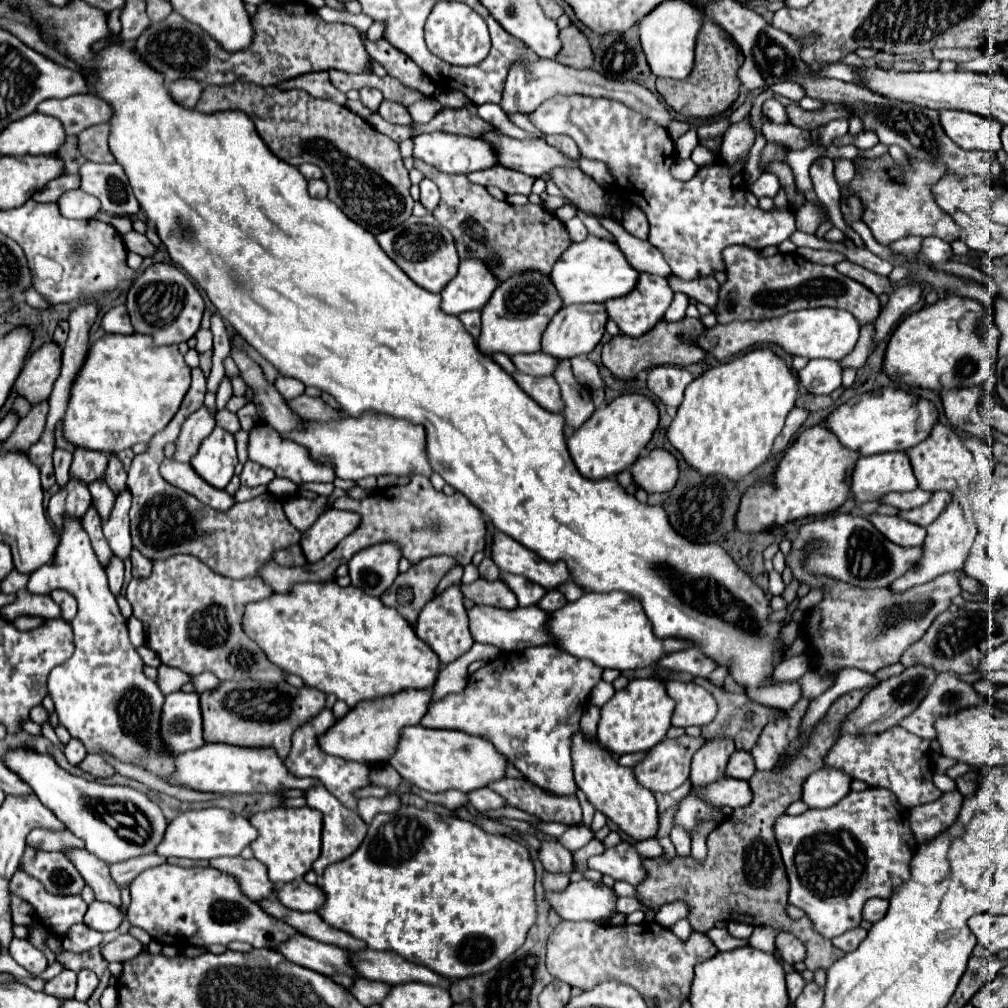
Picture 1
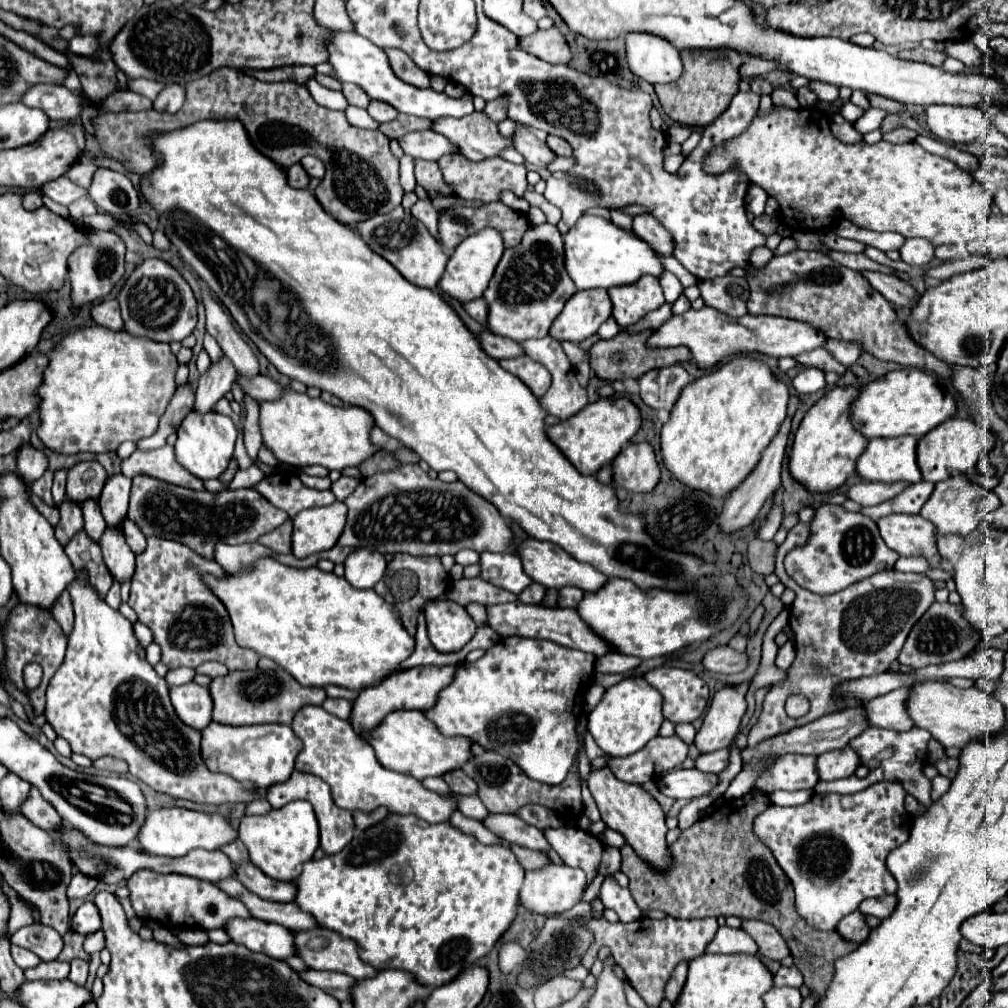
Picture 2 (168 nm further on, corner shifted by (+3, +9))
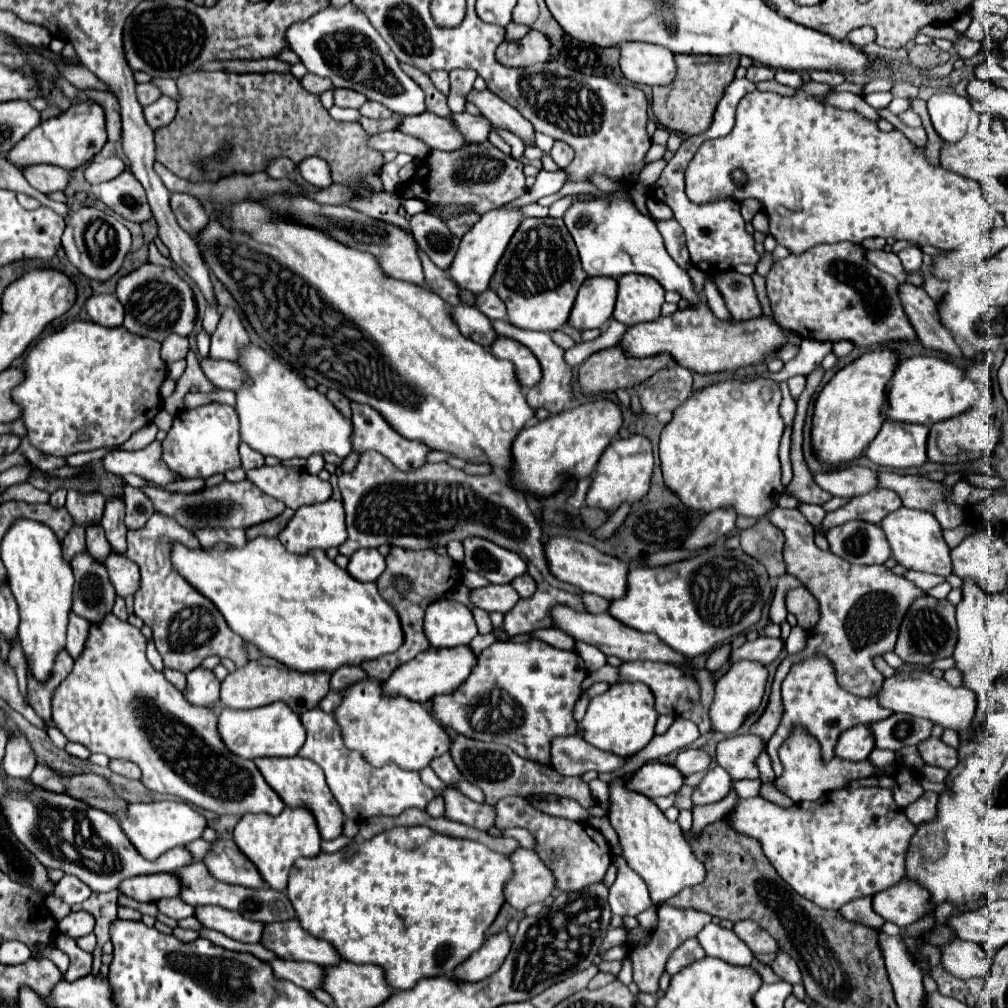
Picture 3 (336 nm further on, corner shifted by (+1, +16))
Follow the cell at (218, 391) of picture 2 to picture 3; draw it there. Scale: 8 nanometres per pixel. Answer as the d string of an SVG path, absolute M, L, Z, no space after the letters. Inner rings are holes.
M226 308L218 328L212 334L212 346L210 346L210 358L216 360L232 360L236 362L238 358L238 348L246 346L248 340L248 332L242 324L240 314L234 308Z

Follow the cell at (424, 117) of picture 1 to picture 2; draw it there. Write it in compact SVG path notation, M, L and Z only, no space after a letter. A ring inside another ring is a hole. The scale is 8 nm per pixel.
M334 31L328 51L330 51L330 63L334 65L338 79L342 79L344 83L360 85L370 95L370 99L386 101L392 107L396 107L400 113L426 117L426 119L434 121L434 119L440 119L440 117L464 117L464 115L470 115L474 111L474 103L472 103L470 93L466 93L460 99L454 99L454 97L448 97L446 93L436 93L430 87L428 89L420 89L420 87L416 89L416 87L400 81L392 73L384 51L380 47L376 47L374 43L368 43L368 39L358 35L358 33Z

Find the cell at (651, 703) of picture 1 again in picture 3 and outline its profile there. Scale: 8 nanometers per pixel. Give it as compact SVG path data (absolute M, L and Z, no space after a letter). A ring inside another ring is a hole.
M618 682L612 684L610 690L606 690L604 694L592 698L586 716L580 722L580 730L582 738L594 748L602 752L612 752L620 758L628 758L640 752L652 740L656 716L658 712L654 710L654 696L646 684Z

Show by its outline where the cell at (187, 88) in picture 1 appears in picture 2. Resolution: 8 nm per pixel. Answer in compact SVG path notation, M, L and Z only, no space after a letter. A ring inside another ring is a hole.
M176 83L166 85L154 101L156 111L168 111L168 113L176 113L182 105L184 105L184 87Z

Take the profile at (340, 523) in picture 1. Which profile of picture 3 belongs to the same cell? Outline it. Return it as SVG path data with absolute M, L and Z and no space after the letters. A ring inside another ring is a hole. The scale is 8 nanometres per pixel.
M328 500L322 504L310 504L310 506L298 508L290 524L286 524L286 528L278 534L278 540L294 554L306 554L308 550L314 550L314 548L328 550L332 546L340 546L346 538L348 534L344 526L344 508L342 508L342 502L338 500Z

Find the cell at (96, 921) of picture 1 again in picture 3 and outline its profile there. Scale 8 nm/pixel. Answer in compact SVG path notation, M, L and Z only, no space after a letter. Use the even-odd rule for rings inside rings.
M84 910L72 912L72 914L68 914L66 918L60 920L58 928L60 928L62 934L78 940L78 938L82 938L82 936L86 936L94 930L94 918L92 918L92 914L84 912Z

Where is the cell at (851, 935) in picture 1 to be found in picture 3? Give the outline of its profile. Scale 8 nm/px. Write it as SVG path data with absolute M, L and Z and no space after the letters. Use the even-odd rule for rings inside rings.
M862 896L862 898L858 898L858 900L846 902L846 904L840 908L840 914L842 914L846 920L860 922L860 924L866 924L866 926L876 928L876 930L880 930L882 924L884 924L882 916L878 916L878 914L872 910L872 896Z

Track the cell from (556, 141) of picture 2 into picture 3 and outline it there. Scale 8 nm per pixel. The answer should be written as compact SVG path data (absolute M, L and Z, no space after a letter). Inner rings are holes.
M554 142L554 148L552 148L550 156L552 156L552 160L558 164L558 168L564 170L564 168L572 162L574 150L572 150L566 142Z

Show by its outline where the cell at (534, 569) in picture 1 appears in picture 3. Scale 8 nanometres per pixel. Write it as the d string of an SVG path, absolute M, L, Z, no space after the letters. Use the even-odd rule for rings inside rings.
M556 536L546 546L546 560L548 560L548 566L550 566L552 574L558 580L568 582L568 584L574 584L574 586L582 588L584 592L602 596L608 602L620 600L622 596L626 596L628 564L622 562L620 558L616 558L616 556L608 556L608 554L596 550L590 544L578 542L578 540L568 538L568 536Z

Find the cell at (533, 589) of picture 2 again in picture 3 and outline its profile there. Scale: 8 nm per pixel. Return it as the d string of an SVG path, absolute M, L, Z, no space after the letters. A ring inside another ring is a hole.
M522 574L522 576L518 576L518 580L512 580L510 584L520 594L520 598L528 598L536 590L536 584L534 584L534 580L532 580L530 574Z

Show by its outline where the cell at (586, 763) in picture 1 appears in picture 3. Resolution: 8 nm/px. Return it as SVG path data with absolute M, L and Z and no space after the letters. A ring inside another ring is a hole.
M622 778L610 782L608 818L618 834L622 858L646 882L654 906L662 906L666 900L676 896L682 888L702 884L706 870L696 860L688 840L684 838L682 828L676 822L670 822L650 798L628 790Z

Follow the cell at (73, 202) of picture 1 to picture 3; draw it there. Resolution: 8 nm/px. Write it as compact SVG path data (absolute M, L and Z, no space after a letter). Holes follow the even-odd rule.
M34 164L22 168L24 178L32 188L36 188L42 194L64 190L68 186L68 172L64 168L52 166L52 164Z

